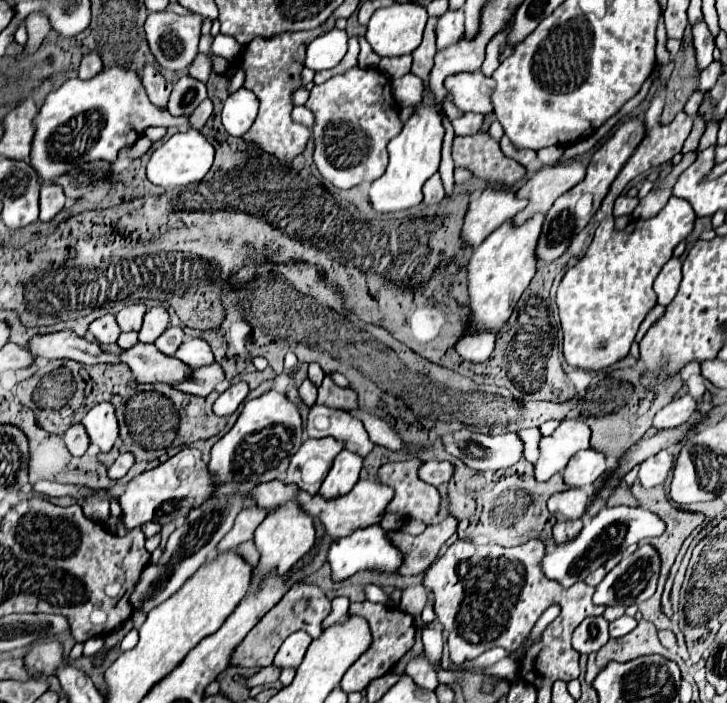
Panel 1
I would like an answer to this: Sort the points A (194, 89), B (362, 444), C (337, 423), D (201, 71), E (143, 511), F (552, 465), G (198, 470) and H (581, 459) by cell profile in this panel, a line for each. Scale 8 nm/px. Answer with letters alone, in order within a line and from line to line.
A
B C
D
E G
F
H

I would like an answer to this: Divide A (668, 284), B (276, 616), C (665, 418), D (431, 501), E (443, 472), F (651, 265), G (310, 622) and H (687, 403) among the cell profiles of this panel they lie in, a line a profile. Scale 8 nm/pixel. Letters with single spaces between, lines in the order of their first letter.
A
B G
C H
D
E
F

